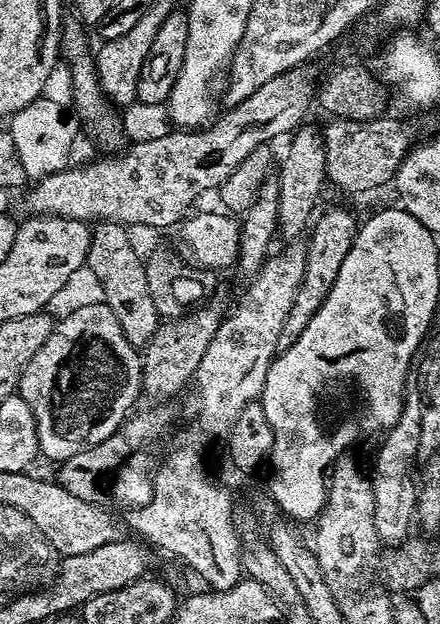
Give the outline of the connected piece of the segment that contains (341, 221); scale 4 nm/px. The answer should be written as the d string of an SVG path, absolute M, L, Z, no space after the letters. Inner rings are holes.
M331 208L328 212L321 214L319 212L314 217L309 228L311 241L306 241L305 244L307 249L305 278L297 290L297 298L293 298L293 310L289 310L289 318L285 318L285 326L281 326L280 349L293 346L293 342L297 342L301 330L305 330L305 326L309 326L309 318L313 318L313 314L317 314L321 302L325 302L333 282L337 282L341 262L345 262L345 254L349 254L355 241L355 235L359 232L359 226L360 221L355 220L354 214L347 208Z

